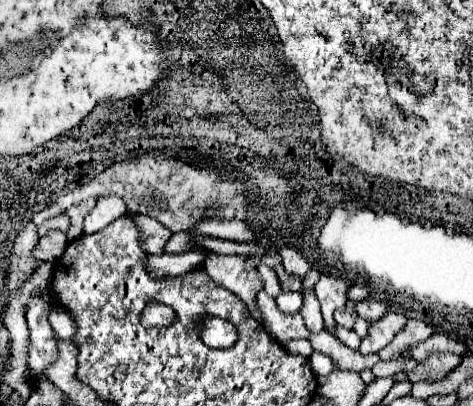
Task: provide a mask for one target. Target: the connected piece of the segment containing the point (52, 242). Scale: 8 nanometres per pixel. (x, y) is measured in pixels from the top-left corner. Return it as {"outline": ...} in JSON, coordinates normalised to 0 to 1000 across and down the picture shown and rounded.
{"outline":[[[104,569],[95,584],[82,589],[78,608],[70,613],[70,633],[78,643],[121,643],[142,608],[142,584],[133,569]]]}

